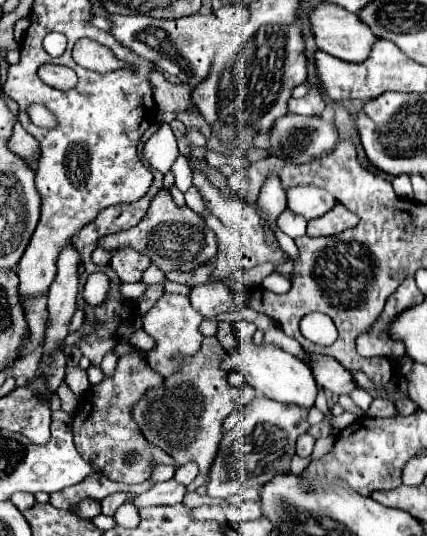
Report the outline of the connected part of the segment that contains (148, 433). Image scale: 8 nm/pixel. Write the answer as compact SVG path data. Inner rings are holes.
M205 338L201 352L193 360L181 360L181 368L173 376L165 378L159 388L151 388L135 406L133 420L137 422L145 440L159 446L179 464L197 462L199 472L207 478L209 468L217 456L221 442L223 420L237 408L250 404L255 391L248 384L233 388L227 382L227 374L219 368L227 352L221 348L217 338Z

